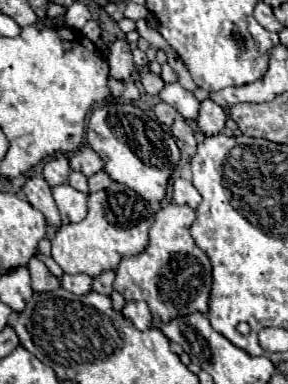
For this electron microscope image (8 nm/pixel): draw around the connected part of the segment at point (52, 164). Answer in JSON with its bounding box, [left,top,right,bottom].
[43,155,69,187]

